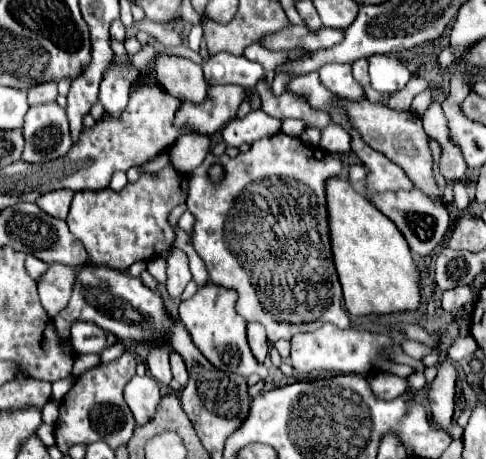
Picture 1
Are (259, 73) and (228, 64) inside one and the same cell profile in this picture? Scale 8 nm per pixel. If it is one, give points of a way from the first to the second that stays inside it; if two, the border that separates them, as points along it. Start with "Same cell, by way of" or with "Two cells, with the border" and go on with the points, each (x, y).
Same cell, by way of (244, 66)

